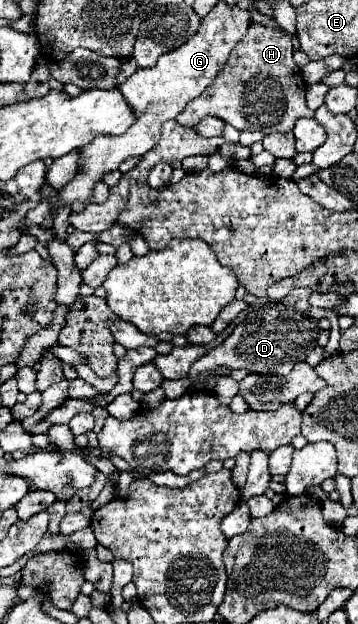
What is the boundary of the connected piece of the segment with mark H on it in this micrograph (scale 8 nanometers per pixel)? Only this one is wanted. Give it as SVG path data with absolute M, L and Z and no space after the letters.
M252 23L214 79L214 95L204 93L192 99L176 121L184 127L194 127L202 117L214 115L240 131L292 131L300 117L314 117L314 111L306 107L306 83L292 59L292 51L292 37L286 31Z

